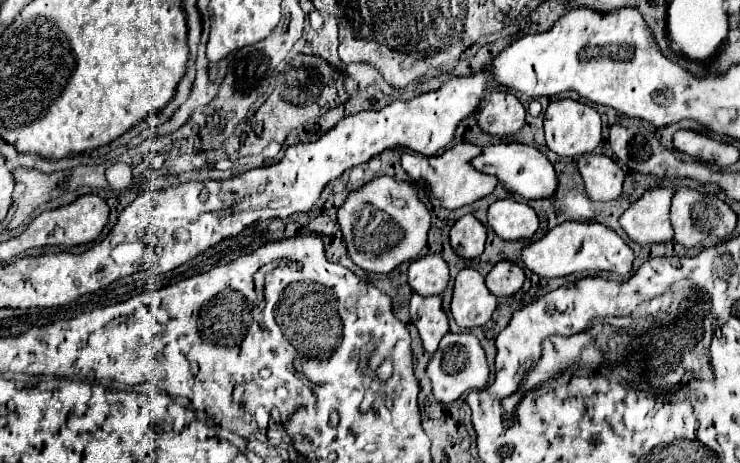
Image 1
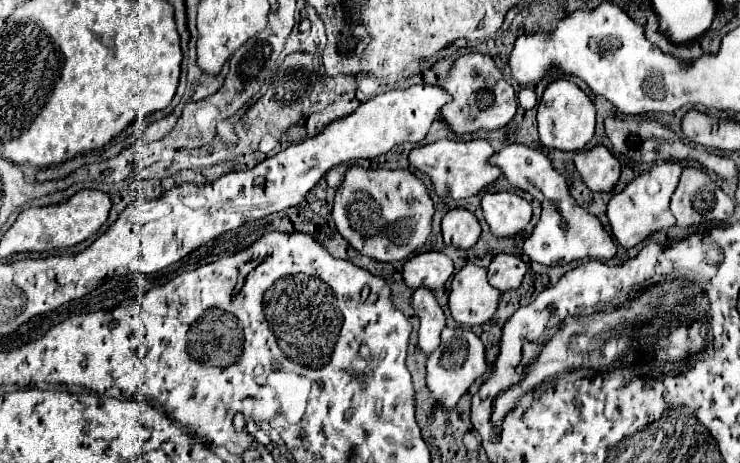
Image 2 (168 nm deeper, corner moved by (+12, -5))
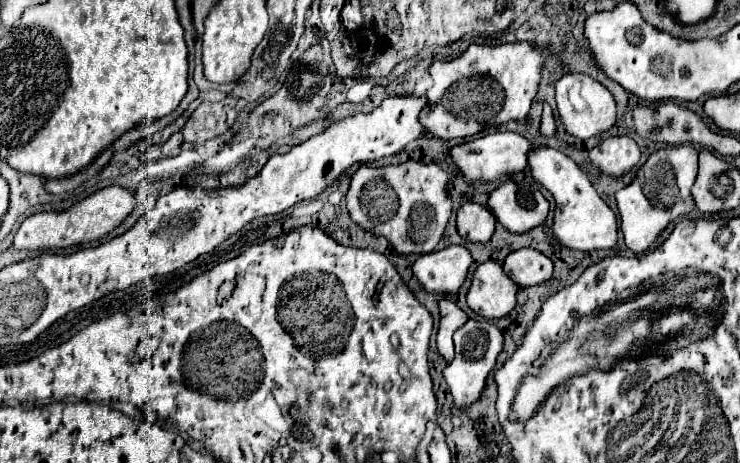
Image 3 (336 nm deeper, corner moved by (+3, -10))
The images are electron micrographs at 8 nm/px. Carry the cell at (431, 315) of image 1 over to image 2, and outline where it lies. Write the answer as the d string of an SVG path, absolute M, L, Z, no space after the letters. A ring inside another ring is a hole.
M416 289L412 297L412 307L420 317L420 331L418 343L420 349L430 355L440 345L440 333L446 327L446 315L438 305L434 293L430 289Z

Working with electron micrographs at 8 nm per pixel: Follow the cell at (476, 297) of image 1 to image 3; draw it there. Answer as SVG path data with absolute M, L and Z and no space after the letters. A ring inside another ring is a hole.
M485 262L479 264L471 288L467 292L467 306L487 318L501 318L507 316L517 302L517 284L509 280L509 276L503 272L499 262Z

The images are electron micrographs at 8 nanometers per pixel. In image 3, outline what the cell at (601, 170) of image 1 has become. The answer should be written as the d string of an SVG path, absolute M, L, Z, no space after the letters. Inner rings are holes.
M611 136L593 148L589 152L589 158L599 168L599 172L613 178L621 178L639 162L641 152L631 138Z

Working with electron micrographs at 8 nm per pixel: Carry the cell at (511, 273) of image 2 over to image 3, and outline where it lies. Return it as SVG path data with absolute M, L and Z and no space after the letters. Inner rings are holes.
M521 248L505 258L503 270L519 288L529 288L551 278L553 262L537 250Z

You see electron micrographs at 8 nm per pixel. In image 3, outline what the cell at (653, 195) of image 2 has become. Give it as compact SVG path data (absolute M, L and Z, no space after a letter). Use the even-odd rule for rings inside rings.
M677 146L651 154L641 166L637 178L615 194L623 240L629 250L643 254L657 240L657 236L677 218L693 212L691 186L697 176L697 150L693 146Z

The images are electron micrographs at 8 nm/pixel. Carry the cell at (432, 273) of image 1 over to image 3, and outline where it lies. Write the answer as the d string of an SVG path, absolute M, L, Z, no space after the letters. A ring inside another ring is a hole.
M447 246L439 252L419 256L413 264L413 274L427 292L455 294L465 282L471 262L465 246Z

